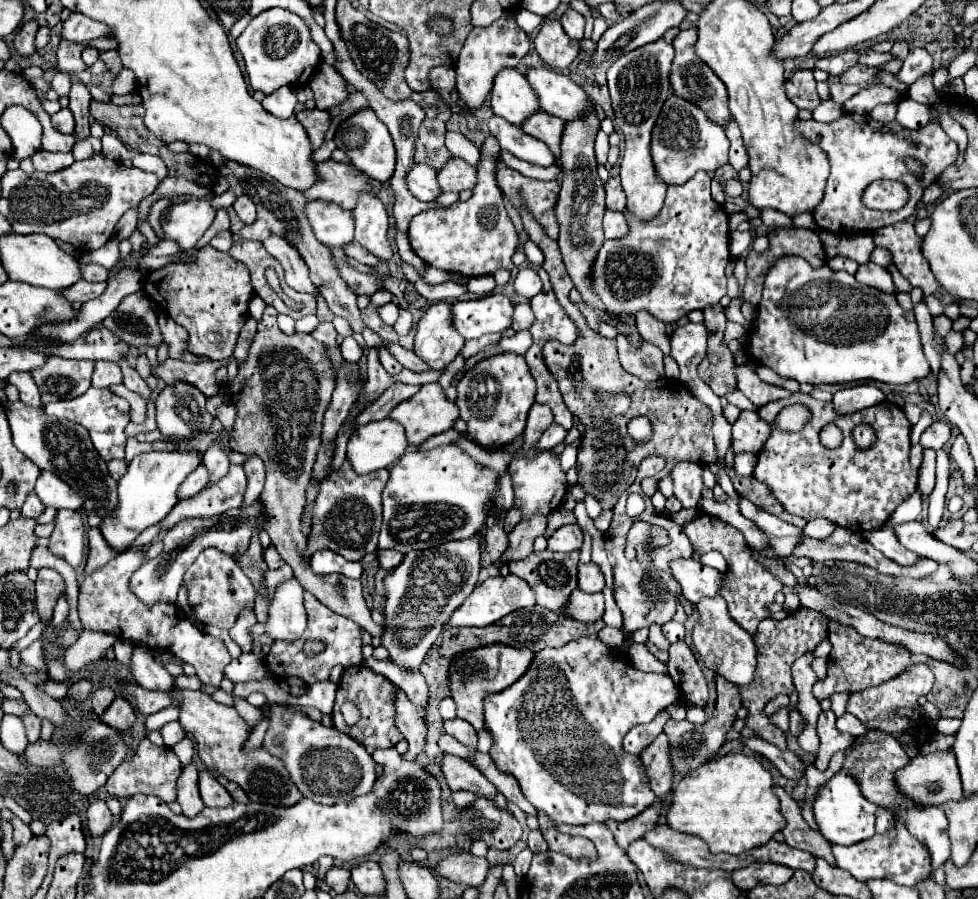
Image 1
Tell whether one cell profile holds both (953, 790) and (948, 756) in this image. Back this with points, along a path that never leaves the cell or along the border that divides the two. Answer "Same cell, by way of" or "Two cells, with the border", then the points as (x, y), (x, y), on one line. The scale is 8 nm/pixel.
Same cell, by way of (944, 772)

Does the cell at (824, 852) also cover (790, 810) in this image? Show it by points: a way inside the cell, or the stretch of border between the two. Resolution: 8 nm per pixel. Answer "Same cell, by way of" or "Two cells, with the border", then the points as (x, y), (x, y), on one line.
Same cell, by way of (805, 831)

